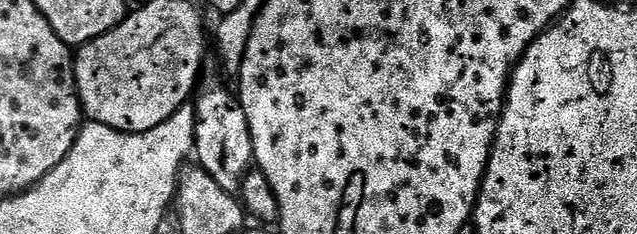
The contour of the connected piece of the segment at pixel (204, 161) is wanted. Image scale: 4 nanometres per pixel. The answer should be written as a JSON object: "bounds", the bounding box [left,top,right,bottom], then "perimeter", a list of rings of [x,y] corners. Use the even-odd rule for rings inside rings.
{"bounds":[194,78,254,195],"perimeter":[[[212,78],[203,86],[204,83],[194,98],[196,108],[194,158],[207,174],[214,176],[218,188],[222,188],[228,194],[239,195],[242,180],[254,166],[250,120],[246,120],[246,112],[240,106],[239,97],[233,91],[231,94],[218,79]]]}

